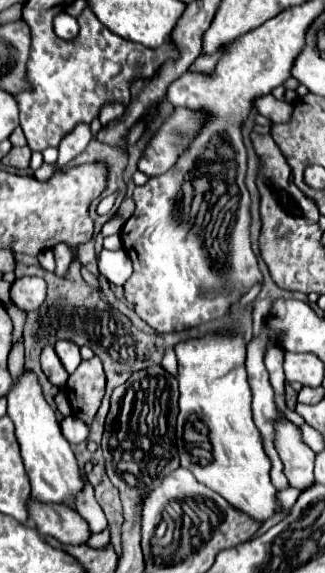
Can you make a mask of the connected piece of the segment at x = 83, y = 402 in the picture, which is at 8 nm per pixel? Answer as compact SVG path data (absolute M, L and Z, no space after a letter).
M93 356L79 364L79 368L67 380L67 394L73 414L85 424L91 424L105 394L103 362Z

